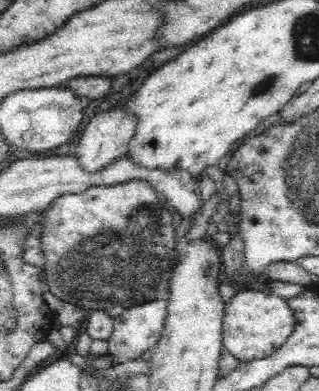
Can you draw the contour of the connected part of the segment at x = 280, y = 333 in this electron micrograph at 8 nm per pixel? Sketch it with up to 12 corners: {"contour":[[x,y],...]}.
{"contour":[[236,292],[222,347],[239,363],[268,358],[294,330],[283,298]]}

